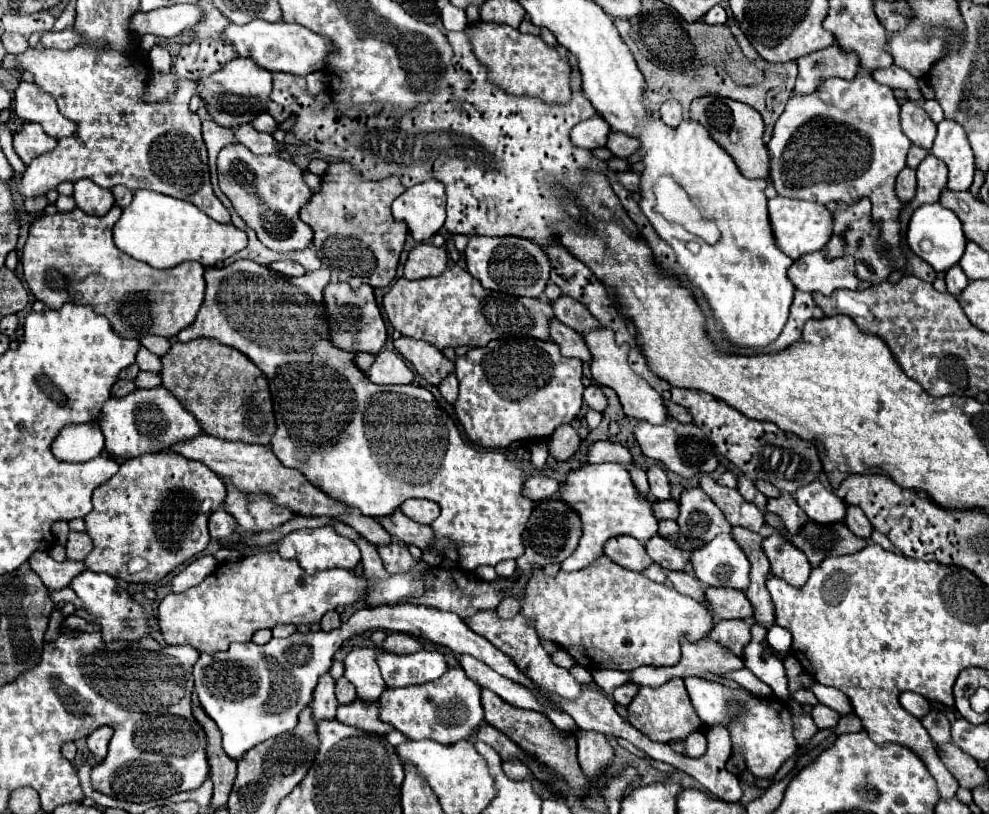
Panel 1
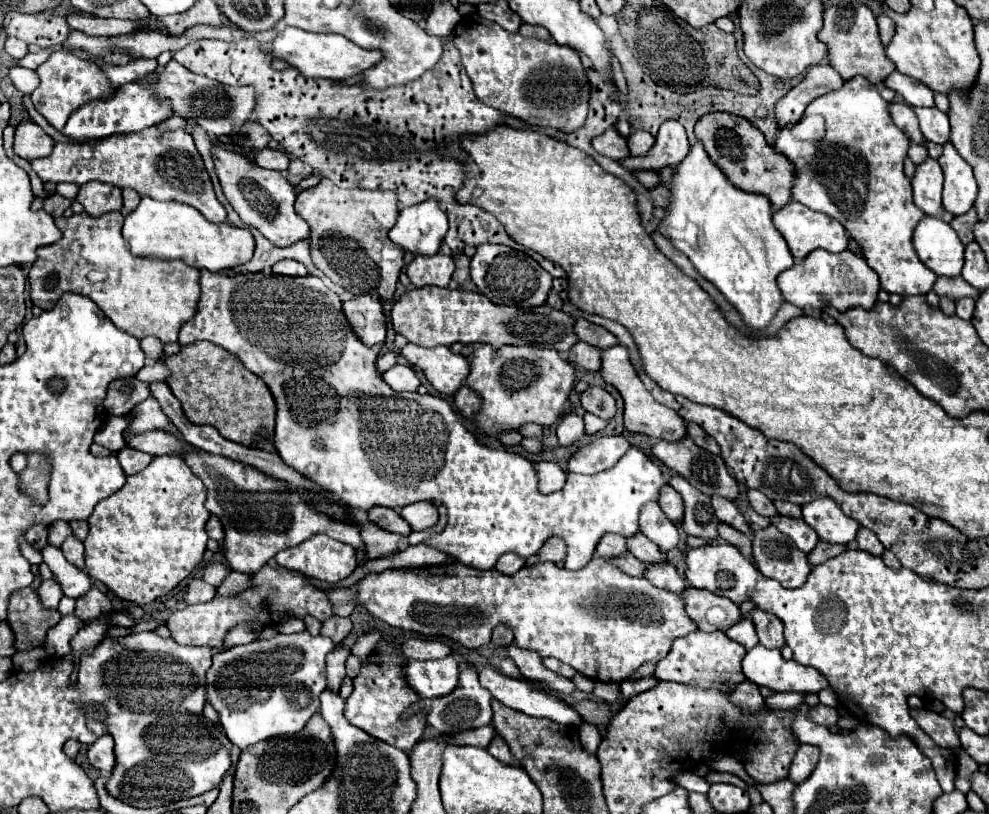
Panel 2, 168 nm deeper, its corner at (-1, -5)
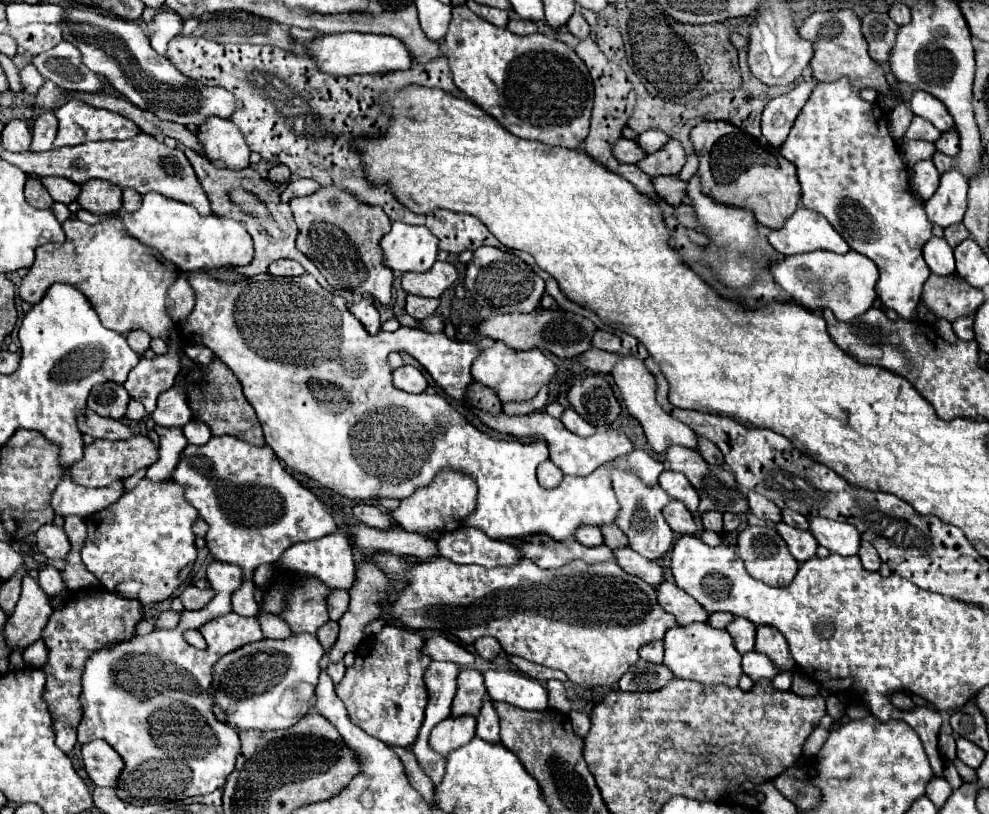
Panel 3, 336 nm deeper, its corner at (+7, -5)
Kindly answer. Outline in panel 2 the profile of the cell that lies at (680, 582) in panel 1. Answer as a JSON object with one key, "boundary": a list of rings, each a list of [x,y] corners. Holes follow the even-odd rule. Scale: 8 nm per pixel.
{"boundary":[[[666,562],[666,564],[648,564],[646,566],[646,578],[658,586],[658,588],[666,588],[670,592],[682,594],[686,588],[686,578],[678,574],[678,570],[674,568],[674,564]]]}

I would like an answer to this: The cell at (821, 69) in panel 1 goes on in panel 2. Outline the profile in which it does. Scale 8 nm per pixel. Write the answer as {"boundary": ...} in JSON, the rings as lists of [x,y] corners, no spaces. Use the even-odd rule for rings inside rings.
{"boundary":[[[816,64],[810,66],[804,80],[794,86],[778,104],[776,104],[776,116],[778,116],[778,126],[786,124],[796,124],[806,106],[816,100],[822,94],[828,94],[832,90],[838,90],[844,86],[842,76],[830,66],[830,64]]]}

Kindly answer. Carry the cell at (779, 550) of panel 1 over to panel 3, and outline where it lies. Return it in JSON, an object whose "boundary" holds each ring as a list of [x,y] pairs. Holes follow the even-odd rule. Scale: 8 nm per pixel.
{"boundary":[[[748,526],[738,534],[738,556],[744,560],[744,566],[750,576],[770,584],[770,586],[786,586],[798,572],[798,562],[790,556],[786,542],[782,536],[770,526]]]}

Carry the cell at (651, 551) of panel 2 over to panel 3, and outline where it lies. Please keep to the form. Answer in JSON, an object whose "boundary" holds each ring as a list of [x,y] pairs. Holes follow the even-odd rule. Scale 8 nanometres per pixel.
{"boundary":[[[604,524],[604,526],[600,526],[600,530],[602,530],[606,546],[610,546],[612,550],[626,548],[626,536],[624,536],[624,532],[616,524]]]}

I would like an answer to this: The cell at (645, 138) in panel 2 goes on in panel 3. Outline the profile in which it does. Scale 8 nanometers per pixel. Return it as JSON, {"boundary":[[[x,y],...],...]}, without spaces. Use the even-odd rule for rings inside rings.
{"boundary":[[[648,130],[648,132],[640,134],[636,142],[638,142],[638,144],[640,144],[648,154],[652,154],[652,152],[662,150],[662,148],[666,146],[668,140],[670,140],[670,136],[664,134],[662,130]]]}

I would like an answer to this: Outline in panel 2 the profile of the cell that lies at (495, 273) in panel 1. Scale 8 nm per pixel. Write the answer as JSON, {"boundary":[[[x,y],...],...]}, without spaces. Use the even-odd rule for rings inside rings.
{"boundary":[[[480,244],[470,262],[470,276],[478,290],[494,300],[494,304],[514,304],[514,306],[540,306],[552,288],[552,276],[528,254],[512,250],[508,246]]]}

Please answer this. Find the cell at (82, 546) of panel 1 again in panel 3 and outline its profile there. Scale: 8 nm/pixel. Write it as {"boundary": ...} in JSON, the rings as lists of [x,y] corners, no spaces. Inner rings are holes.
{"boundary":[[[46,524],[36,532],[36,546],[38,552],[50,560],[64,558],[70,552],[70,542],[64,534],[64,528],[54,524]]]}

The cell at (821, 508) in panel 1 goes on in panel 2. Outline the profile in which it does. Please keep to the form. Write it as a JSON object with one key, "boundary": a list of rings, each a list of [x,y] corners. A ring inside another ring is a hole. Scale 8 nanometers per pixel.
{"boundary":[[[828,496],[804,504],[802,518],[816,530],[820,540],[834,544],[852,544],[856,530],[860,528],[860,524],[854,518],[848,518],[842,508],[838,508],[838,504]]]}

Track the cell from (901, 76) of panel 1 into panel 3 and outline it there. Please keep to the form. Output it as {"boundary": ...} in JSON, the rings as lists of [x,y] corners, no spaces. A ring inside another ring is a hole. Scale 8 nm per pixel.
{"boundary":[[[916,90],[912,94],[910,108],[912,108],[914,114],[918,114],[918,116],[926,118],[928,122],[932,122],[940,132],[948,132],[948,130],[956,128],[956,124],[954,124],[950,112],[946,110],[946,106],[938,98],[934,98],[934,96],[930,96],[922,90]]]}

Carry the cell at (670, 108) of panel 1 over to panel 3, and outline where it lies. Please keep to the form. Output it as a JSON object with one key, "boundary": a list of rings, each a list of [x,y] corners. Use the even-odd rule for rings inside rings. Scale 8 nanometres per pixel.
{"boundary":[[[670,138],[670,144],[666,144],[666,148],[662,152],[648,154],[644,160],[638,162],[638,166],[642,166],[644,172],[650,174],[652,178],[656,178],[656,176],[676,176],[682,170],[684,164],[686,164],[684,148],[674,138]]]}

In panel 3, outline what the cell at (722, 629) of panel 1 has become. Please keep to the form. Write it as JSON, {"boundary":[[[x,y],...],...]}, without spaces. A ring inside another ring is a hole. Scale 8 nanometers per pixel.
{"boundary":[[[734,618],[728,626],[726,632],[732,636],[734,646],[740,654],[746,654],[754,650],[754,638],[756,638],[756,626],[750,624],[746,618]]]}

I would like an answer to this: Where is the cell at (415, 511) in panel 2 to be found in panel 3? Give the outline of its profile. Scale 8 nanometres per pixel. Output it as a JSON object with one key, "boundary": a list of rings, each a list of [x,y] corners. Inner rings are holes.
{"boundary":[[[444,468],[428,486],[422,486],[408,498],[402,498],[398,508],[392,510],[392,518],[406,532],[454,532],[462,528],[464,520],[476,510],[476,492],[478,486],[470,474]]]}

